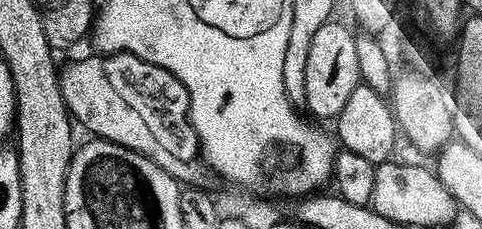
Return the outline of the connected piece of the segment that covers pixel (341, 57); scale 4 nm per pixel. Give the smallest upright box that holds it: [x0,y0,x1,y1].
[303,19,360,119]

